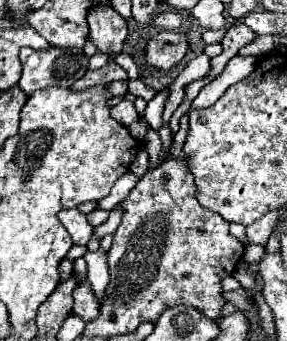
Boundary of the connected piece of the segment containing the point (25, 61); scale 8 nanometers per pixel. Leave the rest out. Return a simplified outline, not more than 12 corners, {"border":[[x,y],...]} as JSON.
{"border":[[20,50],[26,96],[70,88],[86,74],[82,50]]}

